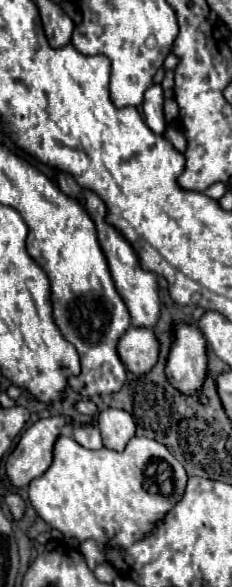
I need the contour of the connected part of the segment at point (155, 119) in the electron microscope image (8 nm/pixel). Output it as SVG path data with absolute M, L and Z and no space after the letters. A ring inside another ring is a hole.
M154 84L146 90L144 94L144 118L147 126L154 134L164 134L166 132L166 120L164 120L164 90L160 84Z

